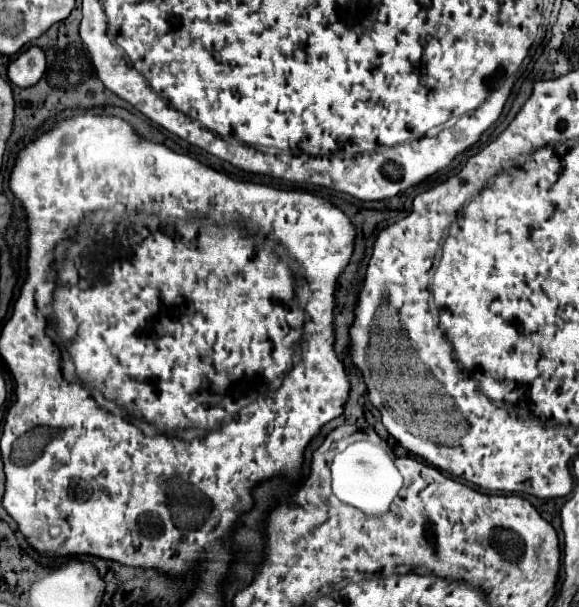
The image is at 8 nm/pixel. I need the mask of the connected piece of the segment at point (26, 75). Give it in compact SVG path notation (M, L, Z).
M31 45L15 61L9 65L9 81L17 87L31 87L35 85L47 69L45 51L37 45Z

